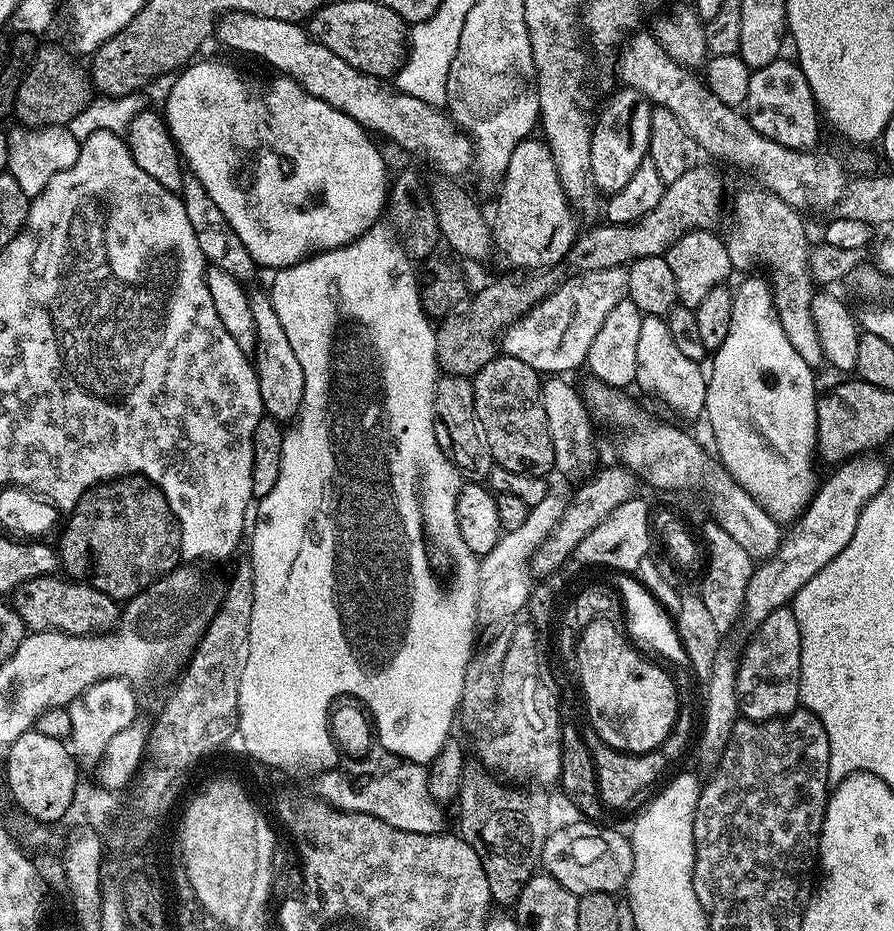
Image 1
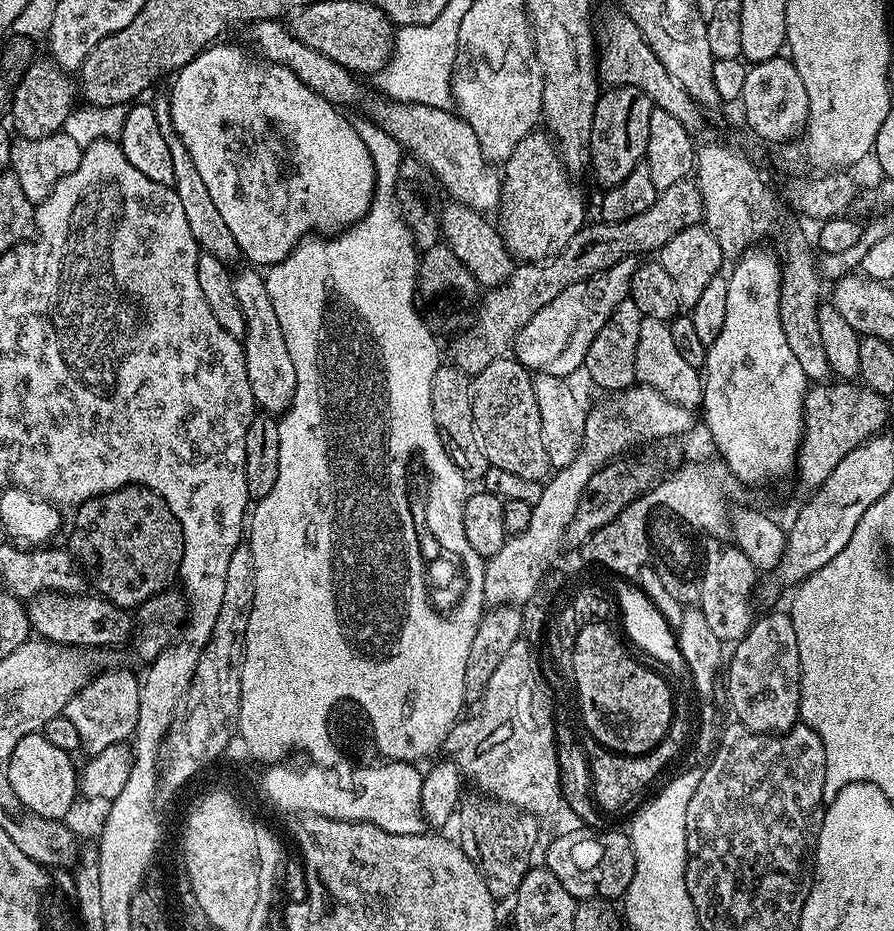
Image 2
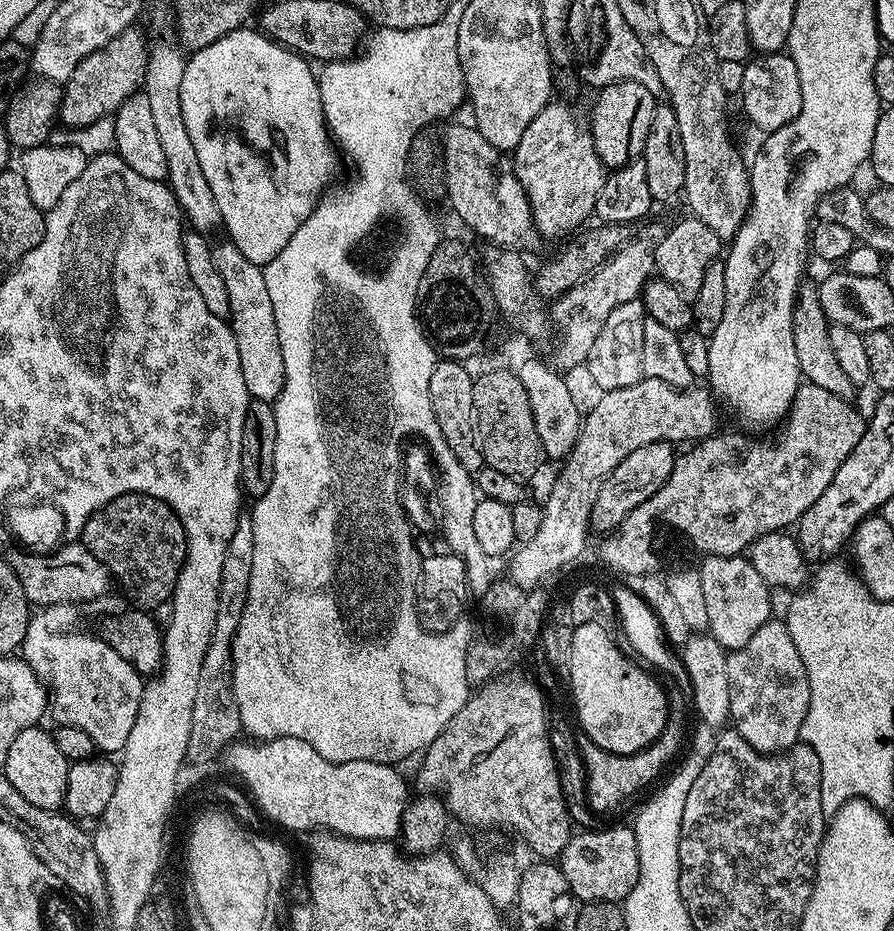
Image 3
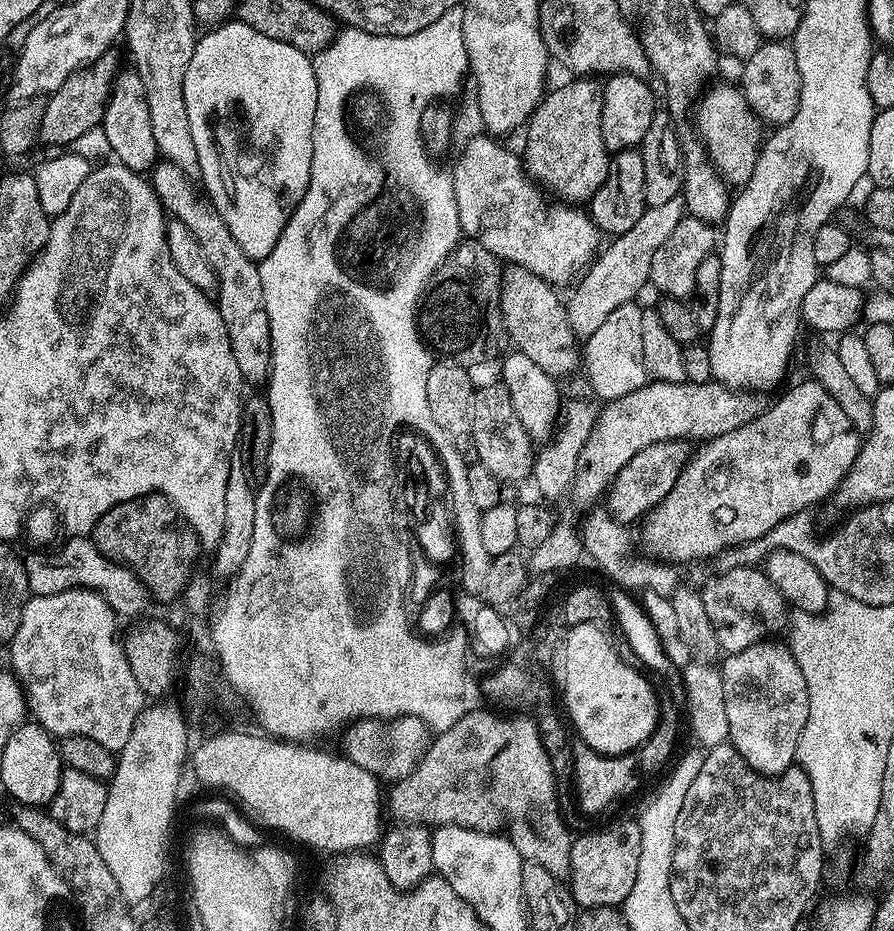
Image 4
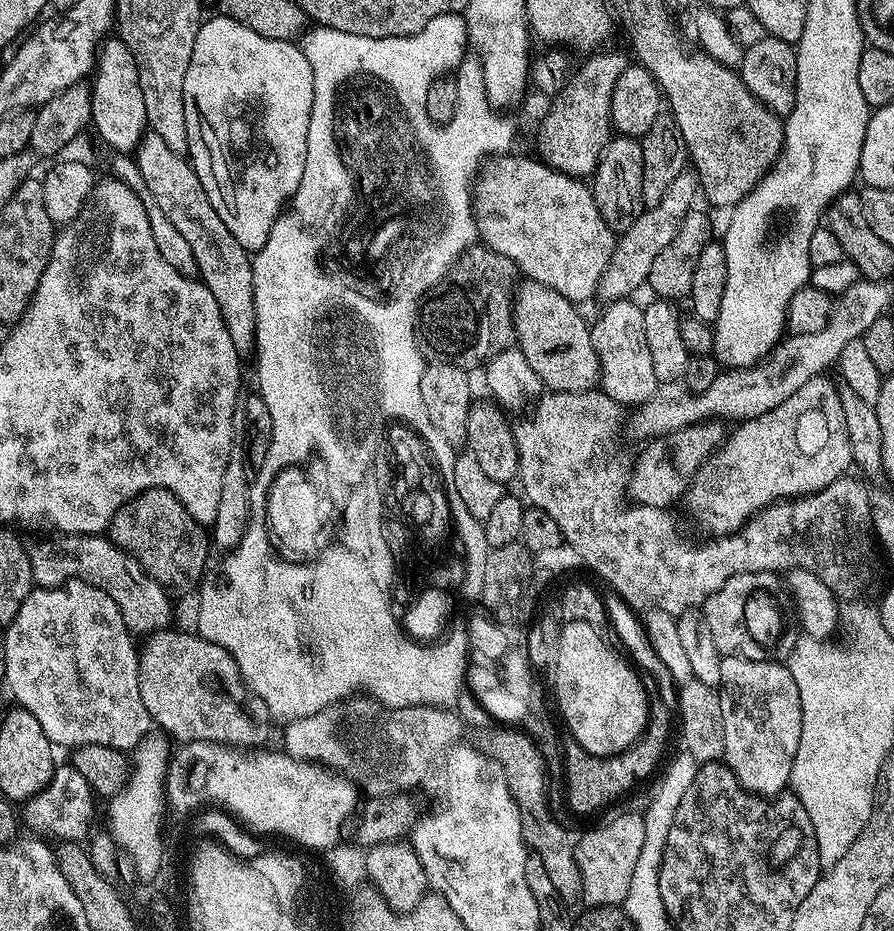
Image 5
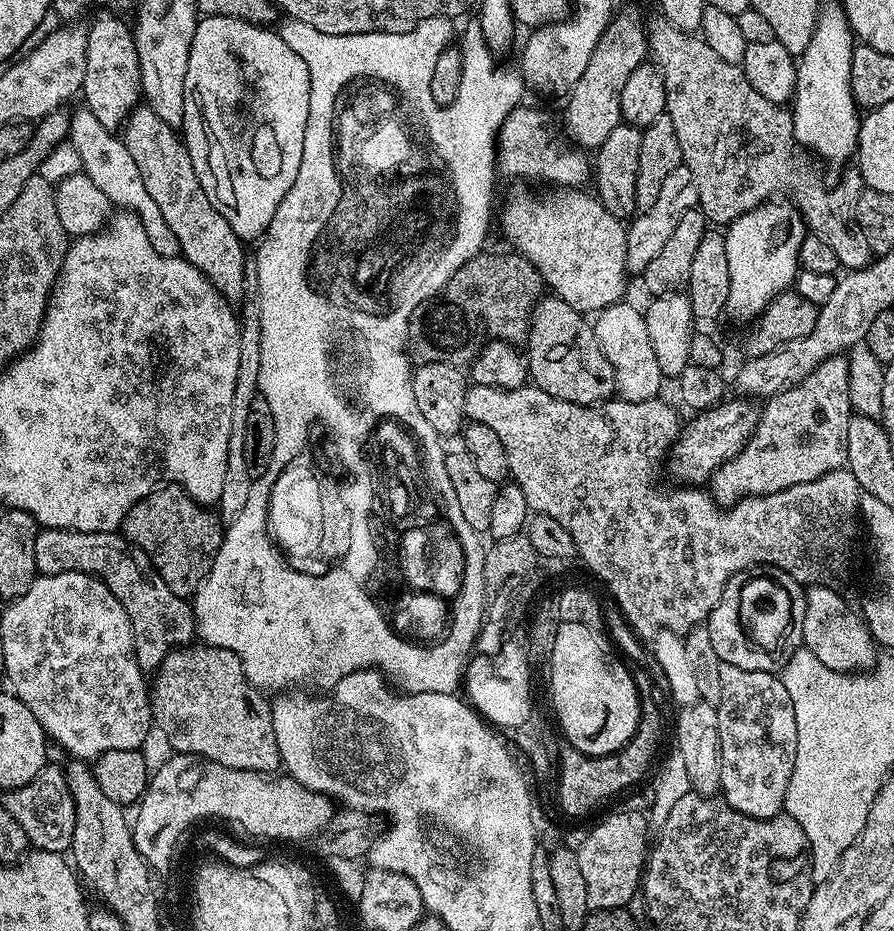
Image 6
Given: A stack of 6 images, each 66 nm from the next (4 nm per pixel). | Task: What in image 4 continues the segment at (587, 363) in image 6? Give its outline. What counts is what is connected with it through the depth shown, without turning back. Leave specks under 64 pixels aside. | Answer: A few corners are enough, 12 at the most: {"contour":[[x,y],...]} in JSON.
{"contour":[[517,264],[501,274],[507,339],[554,378],[582,344],[553,285]]}

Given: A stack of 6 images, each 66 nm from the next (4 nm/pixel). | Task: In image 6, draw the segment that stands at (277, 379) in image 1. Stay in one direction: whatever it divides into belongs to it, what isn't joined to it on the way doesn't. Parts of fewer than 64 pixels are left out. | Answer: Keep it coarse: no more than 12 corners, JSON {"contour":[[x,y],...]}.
{"contour":[[137,106],[122,139],[190,261],[246,296],[245,245],[177,129]]}

